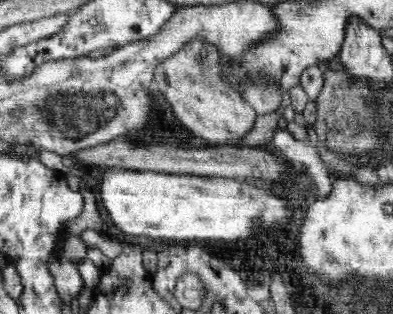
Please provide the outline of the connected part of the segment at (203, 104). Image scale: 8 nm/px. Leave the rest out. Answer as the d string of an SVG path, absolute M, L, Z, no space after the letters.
M207 37L193 38L181 50L157 65L153 85L169 102L187 135L205 138L215 147L224 147L243 140L253 128L258 115L243 96L225 85L225 79L221 79L219 73L217 54L216 45Z

